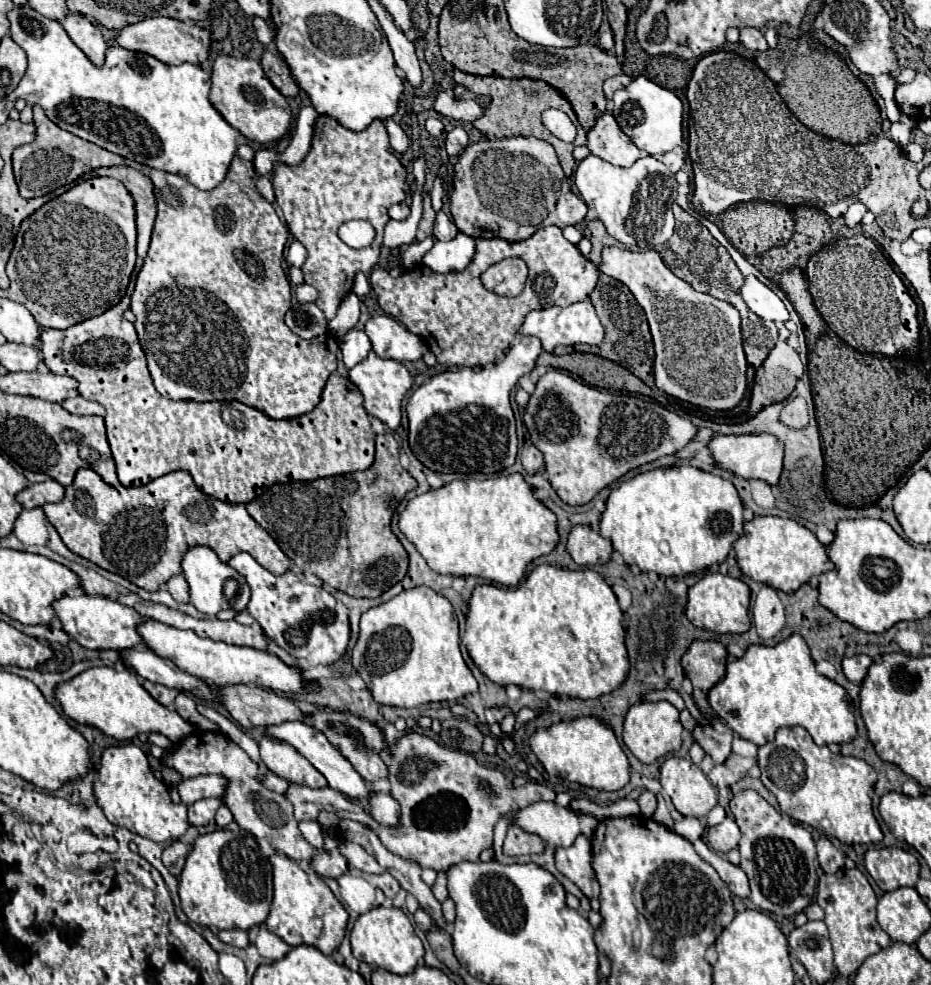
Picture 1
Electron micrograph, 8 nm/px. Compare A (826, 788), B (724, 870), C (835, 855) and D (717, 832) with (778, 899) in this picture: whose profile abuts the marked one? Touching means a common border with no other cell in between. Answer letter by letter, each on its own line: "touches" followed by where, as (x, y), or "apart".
A: touches (792, 818)
B: touches (744, 872)
C: touches (816, 854)
D: touches (739, 830)

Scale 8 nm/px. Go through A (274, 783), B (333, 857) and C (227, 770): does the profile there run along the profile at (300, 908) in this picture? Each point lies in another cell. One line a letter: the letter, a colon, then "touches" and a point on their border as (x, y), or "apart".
A: apart
B: touches (318, 874)
C: touches (286, 855)

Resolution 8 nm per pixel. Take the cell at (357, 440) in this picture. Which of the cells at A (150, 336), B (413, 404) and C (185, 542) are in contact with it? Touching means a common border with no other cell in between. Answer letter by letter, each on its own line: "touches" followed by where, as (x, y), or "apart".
A: touches (218, 400)
B: apart
C: touches (193, 482)

